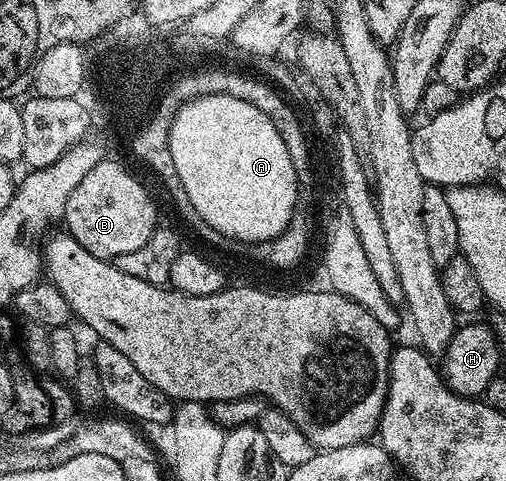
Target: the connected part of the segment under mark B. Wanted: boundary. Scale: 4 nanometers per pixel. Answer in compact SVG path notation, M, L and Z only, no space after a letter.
M104 157L85 178L81 185L73 189L65 205L62 222L67 223L66 234L72 235L93 257L118 261L123 255L137 253L155 236L155 228L160 222L159 211L151 200L151 195L111 157Z

